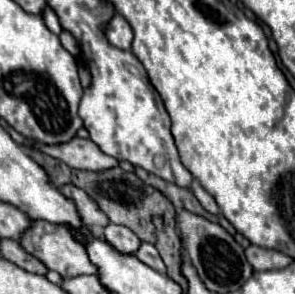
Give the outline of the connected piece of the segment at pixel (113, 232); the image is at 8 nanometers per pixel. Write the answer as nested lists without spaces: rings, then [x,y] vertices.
[[[108,223],[104,227],[104,239],[120,253],[136,253],[140,239],[134,235],[132,229],[116,223]]]

